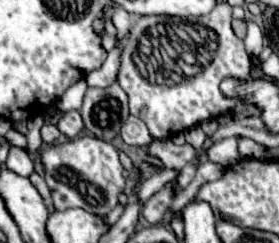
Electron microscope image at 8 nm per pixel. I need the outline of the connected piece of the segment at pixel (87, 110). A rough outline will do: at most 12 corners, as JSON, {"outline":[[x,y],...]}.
{"outline":[[88,86],[80,114],[90,134],[118,136],[130,114],[118,86]]}

